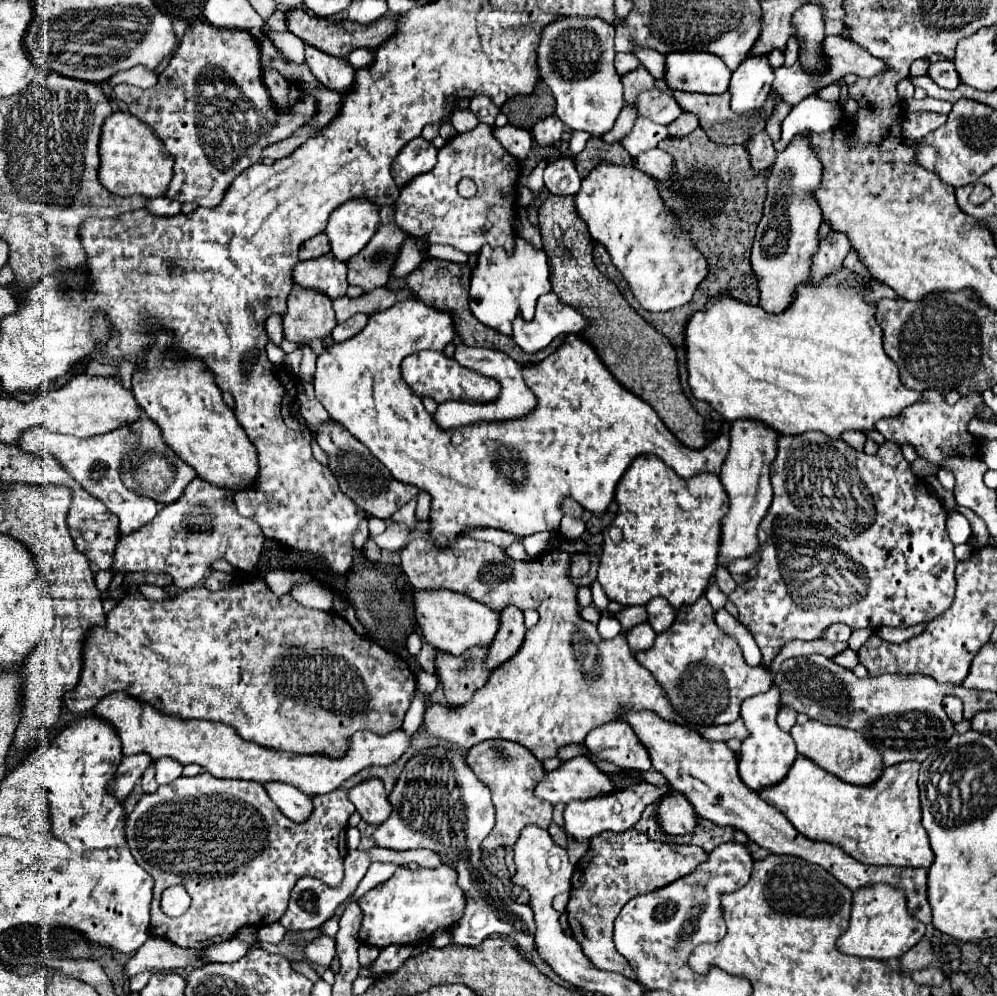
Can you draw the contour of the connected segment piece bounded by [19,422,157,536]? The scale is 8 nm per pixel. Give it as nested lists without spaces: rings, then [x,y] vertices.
[[[127,422],[119,426],[117,430],[111,430],[101,436],[93,438],[75,438],[75,436],[65,436],[57,432],[47,432],[45,428],[37,426],[27,432],[23,432],[19,446],[25,452],[35,452],[35,454],[49,454],[57,458],[65,470],[75,476],[75,480],[95,498],[103,500],[115,516],[119,516],[119,532],[122,536],[133,534],[133,530],[139,530],[147,522],[151,522],[157,514],[157,502],[153,498],[145,498],[135,494],[133,490],[125,488],[123,484],[123,464],[129,464],[133,456],[139,452],[139,434],[133,430],[133,422]]]

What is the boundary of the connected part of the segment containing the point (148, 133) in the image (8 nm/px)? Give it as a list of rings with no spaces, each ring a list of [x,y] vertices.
[[[115,112],[111,114],[101,132],[101,144],[99,144],[99,180],[101,184],[117,196],[145,196],[145,198],[159,198],[165,196],[165,190],[169,188],[171,176],[173,176],[173,156],[165,150],[165,144],[145,122],[135,118],[129,112]]]

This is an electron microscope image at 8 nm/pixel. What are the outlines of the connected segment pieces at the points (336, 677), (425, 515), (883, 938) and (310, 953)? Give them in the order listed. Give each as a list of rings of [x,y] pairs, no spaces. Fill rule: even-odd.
[[[257,578],[253,582],[237,584],[219,592],[211,592],[205,586],[195,586],[185,592],[181,592],[173,600],[155,602],[145,598],[137,588],[131,588],[125,598],[117,602],[117,606],[107,614],[107,624],[89,628],[89,634],[83,640],[83,670],[79,684],[69,690],[63,698],[63,704],[67,710],[75,714],[89,712],[103,696],[111,692],[127,692],[129,696],[149,702],[155,708],[159,708],[165,714],[173,714],[179,718],[197,718],[197,720],[211,720],[211,722],[223,722],[227,726],[233,726],[239,736],[243,736],[249,742],[261,744],[265,748],[281,750],[281,752],[291,752],[291,754],[331,754],[331,756],[341,756],[347,750],[347,740],[351,734],[359,730],[371,730],[375,734],[389,734],[391,730],[399,728],[403,724],[405,712],[409,708],[411,692],[415,690],[415,676],[409,670],[409,666],[395,654],[387,652],[383,646],[379,646],[373,640],[367,640],[363,634],[357,634],[355,628],[343,620],[337,614],[321,612],[321,610],[311,610],[301,606],[297,600],[293,600],[291,594],[277,596],[273,590],[265,584],[265,580]]]
[[[420,491],[418,493],[415,516],[417,516],[419,520],[427,520],[429,518],[430,508],[431,496],[425,491]]]
[[[873,884],[853,894],[851,920],[845,934],[839,936],[837,948],[843,954],[875,960],[899,958],[925,936],[925,924],[915,920],[905,906],[905,894],[889,884]]]
[[[319,936],[313,942],[303,946],[303,954],[305,954],[305,960],[311,964],[329,966],[335,956],[335,940],[331,936]]]

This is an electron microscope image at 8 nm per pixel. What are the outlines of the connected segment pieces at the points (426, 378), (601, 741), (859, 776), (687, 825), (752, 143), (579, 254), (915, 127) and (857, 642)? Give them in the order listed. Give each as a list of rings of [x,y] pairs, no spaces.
[[[421,350],[417,354],[407,356],[401,362],[401,376],[419,398],[427,396],[433,398],[437,404],[449,400],[485,404],[495,402],[497,394],[501,392],[501,384],[495,378],[485,378],[483,374],[477,374],[473,370],[465,370],[465,366],[461,366],[455,358],[449,358],[439,350]]]
[[[607,722],[597,726],[585,738],[587,750],[605,762],[611,762],[625,770],[649,770],[651,760],[645,746],[637,740],[633,728],[627,722]]]
[[[809,720],[805,724],[795,724],[791,730],[791,736],[797,744],[799,754],[807,756],[815,764],[819,764],[823,770],[839,776],[841,780],[845,780],[849,784],[857,784],[857,786],[873,784],[883,770],[879,750],[869,746],[867,740],[863,738],[863,734],[859,734],[859,732],[845,730],[841,726],[829,726],[829,724],[817,722],[817,720]]]
[[[679,792],[667,794],[655,804],[655,820],[661,832],[669,836],[693,834],[701,818],[693,810],[693,804]]]
[[[759,132],[757,136],[753,136],[749,140],[747,152],[751,154],[751,164],[753,170],[763,170],[763,168],[771,168],[775,162],[775,150],[773,150],[773,142],[765,132]]]
[[[547,196],[539,208],[539,232],[543,238],[543,250],[549,256],[553,292],[561,298],[561,302],[577,308],[577,312],[589,320],[587,330],[579,332],[579,336],[595,348],[601,362],[627,390],[653,406],[665,426],[687,448],[703,448],[707,444],[703,434],[703,418],[683,396],[671,342],[649,322],[645,322],[645,318],[641,318],[619,294],[615,284],[597,270],[591,256],[593,242],[585,222],[575,210],[573,196]]]
[[[917,112],[917,114],[909,114],[907,118],[903,118],[903,138],[909,142],[917,142],[923,136],[927,136],[929,132],[937,130],[939,126],[943,126],[947,120],[947,116],[941,114],[931,114],[931,112]]]
[[[870,628],[854,630],[848,640],[848,648],[857,652],[873,633],[874,630]]]

